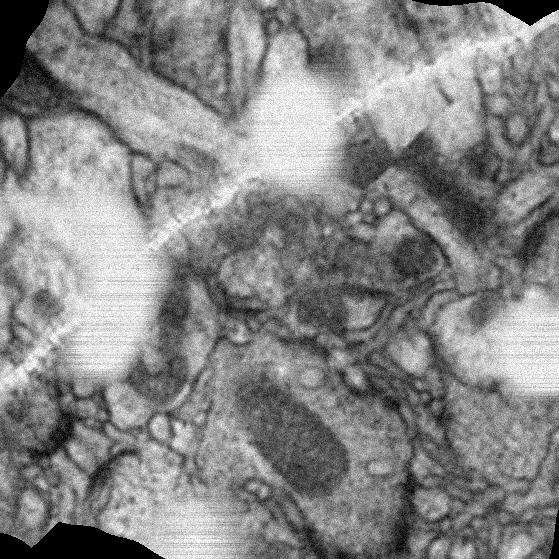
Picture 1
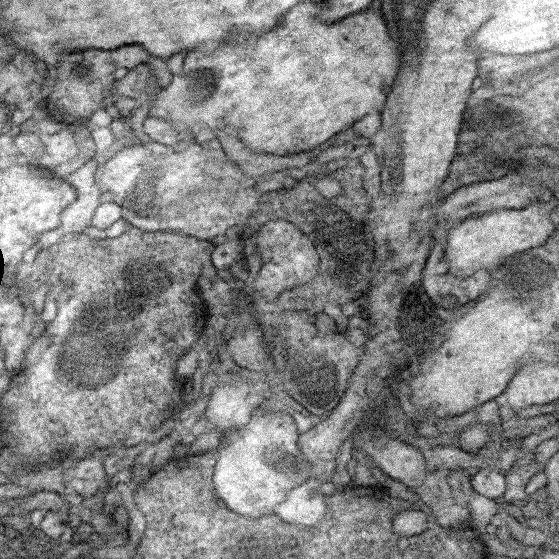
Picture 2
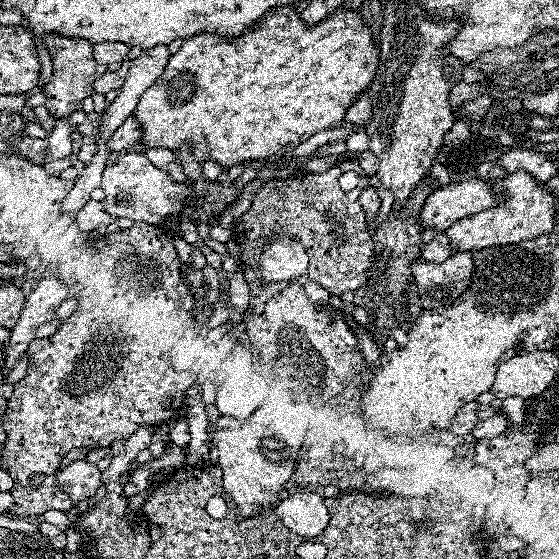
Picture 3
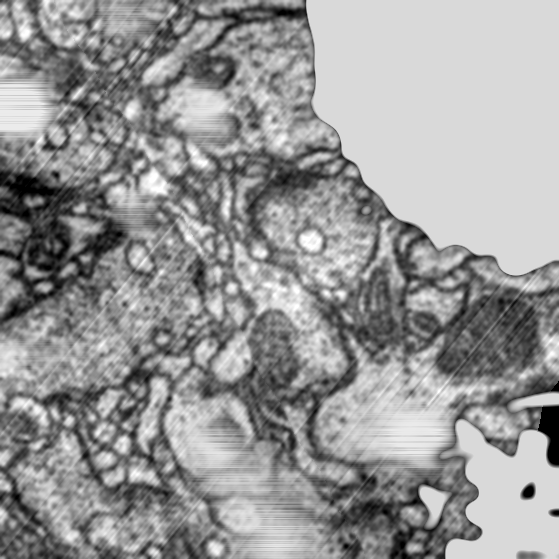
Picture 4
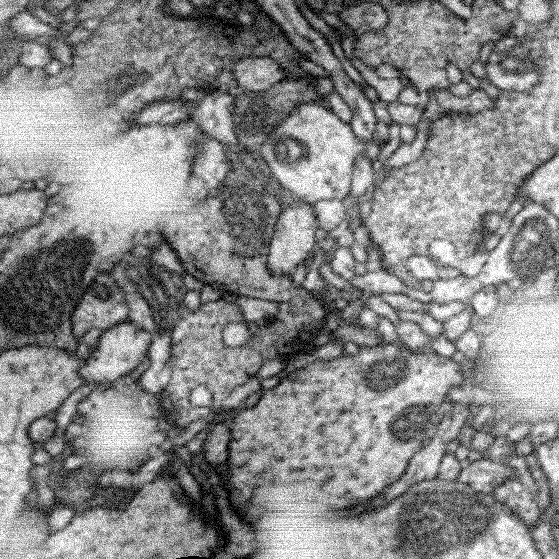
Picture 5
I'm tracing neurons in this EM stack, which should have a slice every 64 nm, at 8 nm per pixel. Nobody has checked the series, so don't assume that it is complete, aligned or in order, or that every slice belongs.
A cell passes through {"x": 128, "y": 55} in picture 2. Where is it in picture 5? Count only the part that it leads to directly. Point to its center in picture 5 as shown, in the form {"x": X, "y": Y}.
{"x": 482, "y": 475}

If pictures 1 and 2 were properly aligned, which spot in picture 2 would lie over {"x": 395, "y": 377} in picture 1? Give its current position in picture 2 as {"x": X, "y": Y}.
{"x": 198, "y": 405}

